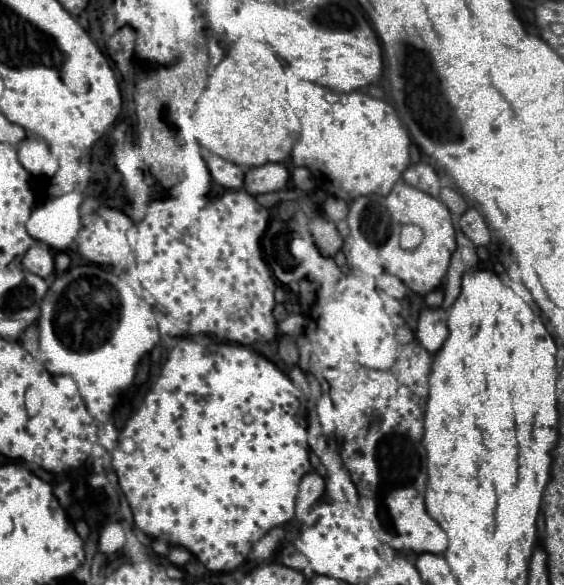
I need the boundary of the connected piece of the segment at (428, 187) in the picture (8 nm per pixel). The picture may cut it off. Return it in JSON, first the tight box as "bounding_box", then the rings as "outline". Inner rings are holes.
{"bounding_box":[403,163,439,197],"outline":[[[417,163],[411,165],[405,173],[403,173],[403,181],[415,189],[421,189],[433,197],[439,195],[439,177],[435,173],[435,169],[427,163]]]}

